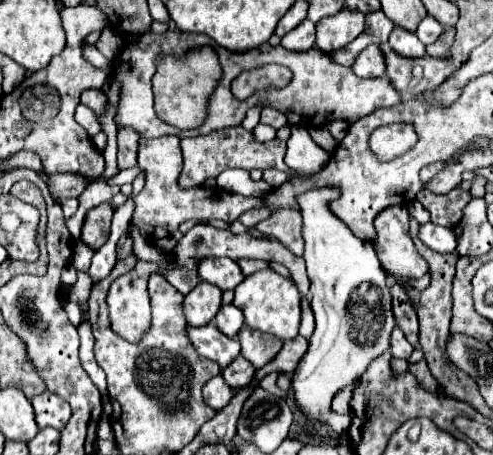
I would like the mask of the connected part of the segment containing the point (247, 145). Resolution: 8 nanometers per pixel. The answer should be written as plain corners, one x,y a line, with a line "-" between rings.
227,127
227,129
217,129
207,135
199,137
189,137
181,139
181,149
183,149
183,171
179,175
179,187
181,189
193,189
199,187
205,179
217,177
221,171
227,167
239,167
239,169
279,169
285,173
291,173
289,167
283,161
283,143
273,139
267,143
257,143
253,139
253,133
243,131
243,127

